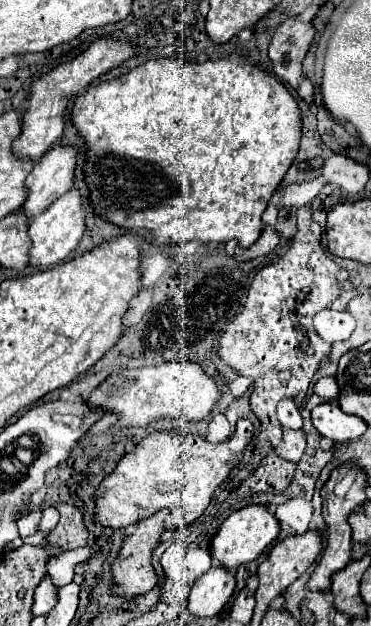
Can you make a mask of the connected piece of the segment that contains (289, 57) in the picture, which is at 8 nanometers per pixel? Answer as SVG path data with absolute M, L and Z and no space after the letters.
M288 17L274 33L268 47L268 57L272 59L274 75L290 85L308 105L312 103L310 81L302 77L302 61L316 31L312 23L302 23L296 17Z

